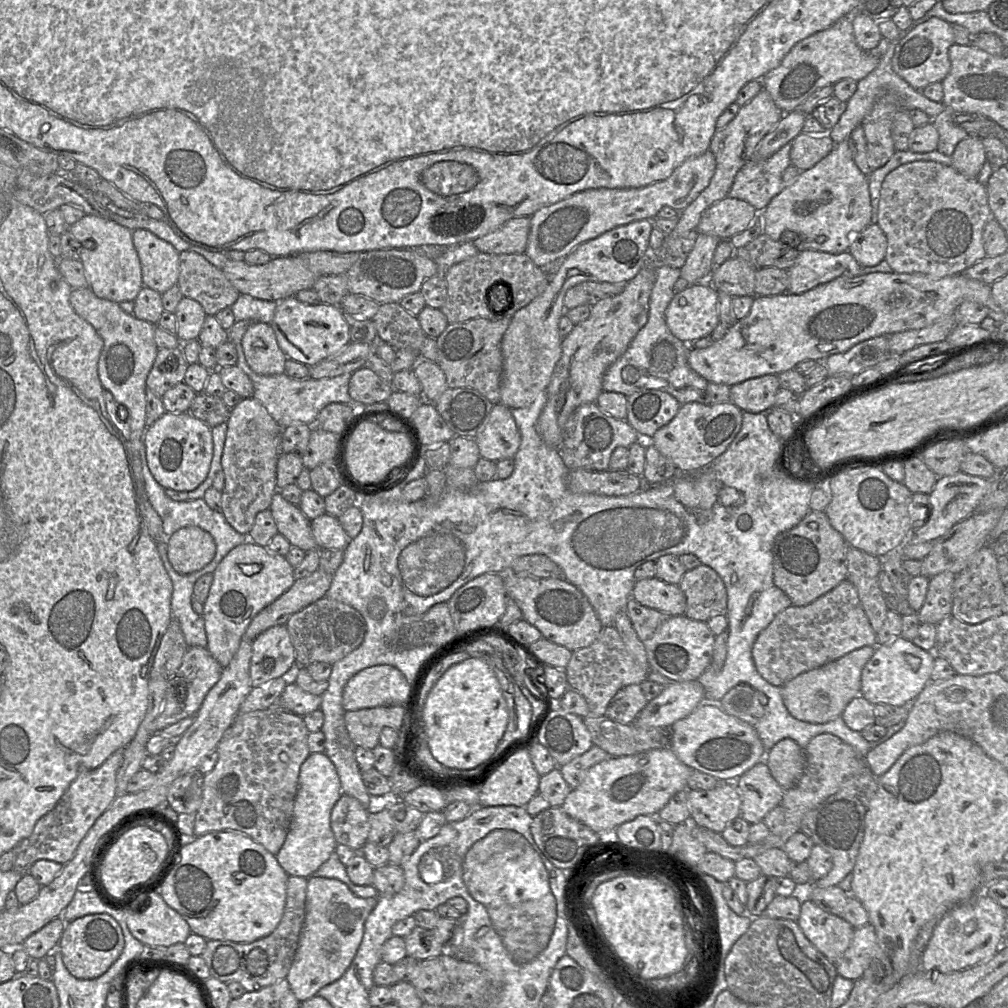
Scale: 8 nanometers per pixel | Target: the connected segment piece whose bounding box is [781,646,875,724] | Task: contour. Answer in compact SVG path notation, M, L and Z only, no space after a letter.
M863 646L786 682L781 687L781 696L788 712L795 719L814 724L823 724L841 716L848 703L860 695L862 670L874 653L874 646Z

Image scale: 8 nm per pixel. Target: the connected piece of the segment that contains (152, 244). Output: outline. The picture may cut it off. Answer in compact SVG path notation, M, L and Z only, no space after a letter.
M146 229L133 230L132 240L141 263L143 286L163 294L176 285L180 252Z

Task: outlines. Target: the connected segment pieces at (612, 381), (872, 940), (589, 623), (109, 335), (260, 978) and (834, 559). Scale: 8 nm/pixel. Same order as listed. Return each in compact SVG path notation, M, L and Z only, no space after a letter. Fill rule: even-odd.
M657 267L656 279L650 295L648 320L626 351L606 370L602 381L603 391L617 392L629 397L640 390L645 390L649 379L657 378L666 382L664 392L676 398L681 405L691 402L712 405L707 395L708 381L693 371L688 364L687 358L691 346L677 339L666 324L665 311L675 295L673 286L679 277L680 269L678 268ZM629 366L640 372L640 378L636 382L629 383L622 378L623 369Z
M868 923L860 928L856 928L849 947L842 957L836 963L833 963L836 967L837 974L852 981L860 979L874 958L876 943L876 932L871 924Z
M512 571L504 574L506 594L520 607L523 619L535 626L542 636L571 651L590 646L603 628L594 608L585 595L565 578L539 578L535 576L518 576Z
M89 288L72 289L70 293L70 304L74 311L91 324L103 340L103 348L98 362L98 374L104 389L111 392L116 402L126 407L130 415L131 436L128 442L132 451L137 453L139 442L143 440L146 426L146 379L154 364L158 347L155 343L155 324L136 318L121 309L118 303L97 297Z
M289 876L284 913L276 929L266 937L252 943L206 940L201 957L210 977L223 983L238 982L246 992L260 990L285 979L292 965L305 920L308 878Z
M810 511L799 524L776 537L773 545L773 582L790 598L793 606L806 606L847 579L847 549L846 540L831 526L825 512Z

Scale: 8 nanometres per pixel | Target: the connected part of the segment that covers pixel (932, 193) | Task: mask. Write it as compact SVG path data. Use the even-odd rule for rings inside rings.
M913 161L889 172L882 183L878 222L887 238L885 260L895 273L921 273L936 278L961 274L987 255L983 230L991 210L986 188L977 178L959 173L953 166L935 161Z

